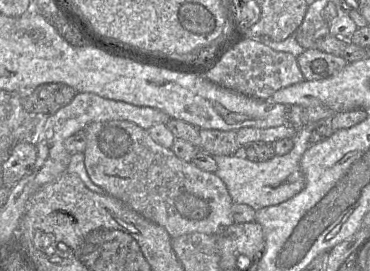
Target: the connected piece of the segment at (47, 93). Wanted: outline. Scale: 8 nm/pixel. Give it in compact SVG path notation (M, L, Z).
M63 83L42 84L22 95L22 105L29 115L50 115L69 104L76 91Z

